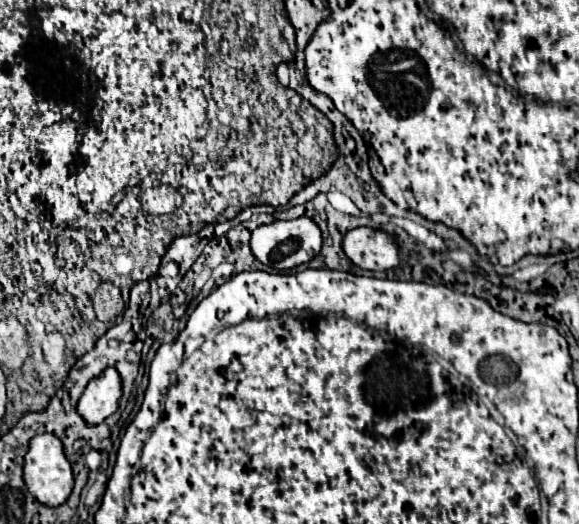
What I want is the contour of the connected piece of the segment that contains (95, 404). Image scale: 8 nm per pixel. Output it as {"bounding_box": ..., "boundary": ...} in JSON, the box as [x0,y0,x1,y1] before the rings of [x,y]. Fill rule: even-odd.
{"bounding_box":[78,368,122,426],"boundary":[[[108,368],[88,382],[78,402],[78,414],[86,426],[96,426],[116,410],[120,396],[122,380],[114,368]]]}

